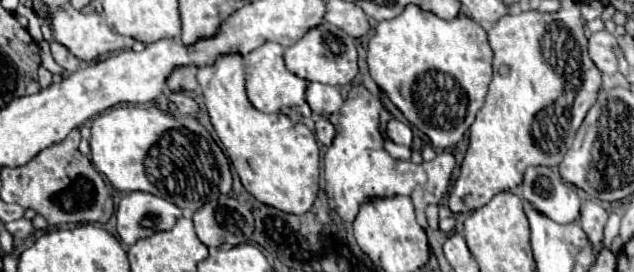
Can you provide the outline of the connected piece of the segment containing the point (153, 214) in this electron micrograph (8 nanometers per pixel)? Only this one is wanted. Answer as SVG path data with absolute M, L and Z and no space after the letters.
M130 192L118 204L116 230L128 246L162 230L172 230L182 210L150 192Z

